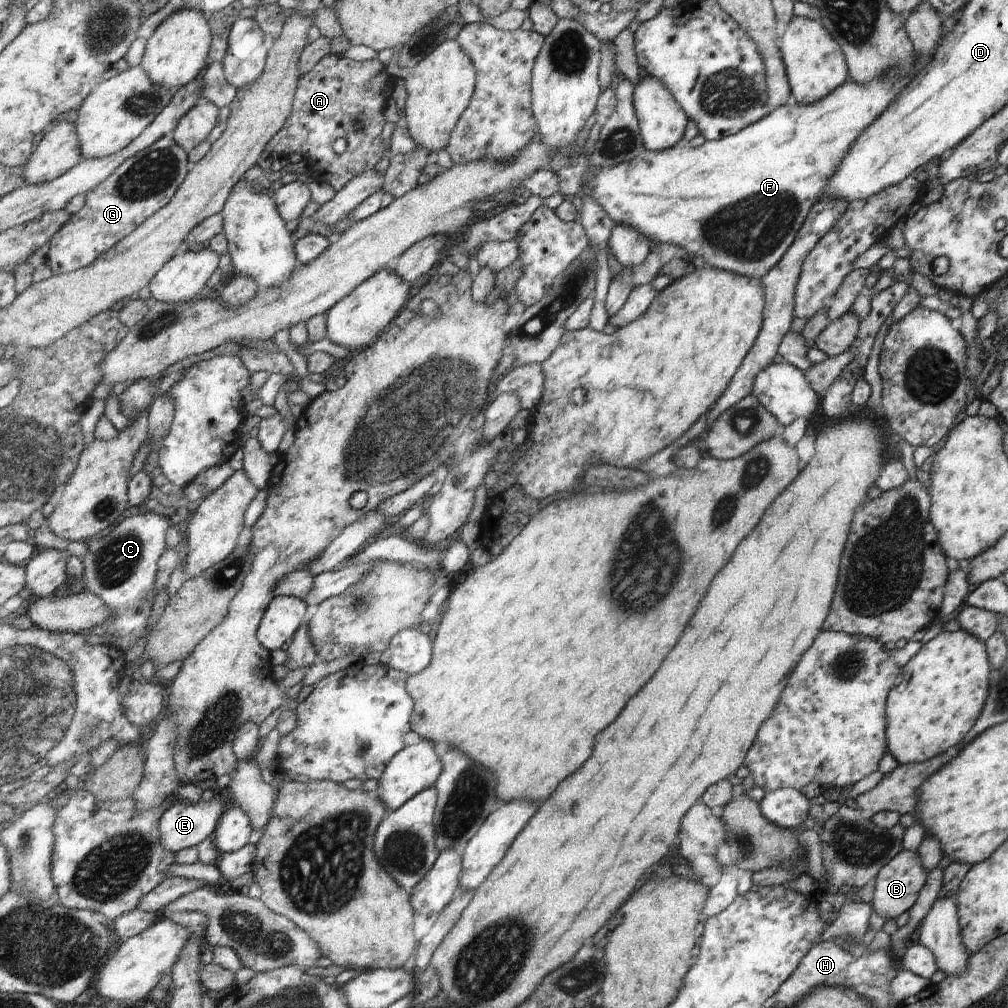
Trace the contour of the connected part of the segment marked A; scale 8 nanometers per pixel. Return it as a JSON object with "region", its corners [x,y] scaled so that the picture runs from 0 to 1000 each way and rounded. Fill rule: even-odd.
{"region":[[[350,53],[324,55],[309,71],[303,72],[298,77],[297,87],[294,89],[292,97],[290,115],[283,122],[283,127],[270,137],[263,150],[270,156],[278,155],[280,157],[297,152],[302,159],[313,161],[318,169],[318,175],[327,175],[322,179],[333,190],[336,190],[350,177],[370,169],[378,161],[378,157],[386,155],[386,152],[380,147],[378,133],[384,123],[382,107],[388,98],[387,93],[391,80],[396,73],[398,72],[393,67],[392,55],[384,63],[374,58],[355,59]],[[336,137],[342,137],[344,140],[344,148],[338,153],[334,153],[330,149],[330,143]]]}

